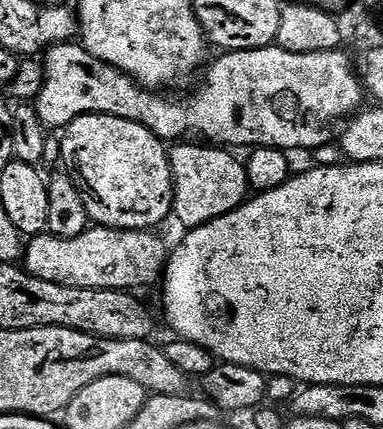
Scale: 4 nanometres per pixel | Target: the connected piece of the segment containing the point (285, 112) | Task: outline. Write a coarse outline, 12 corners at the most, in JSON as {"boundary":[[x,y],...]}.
{"boundary":[[51,45],[50,131],[107,113],[166,143],[329,143],[364,105],[337,48],[226,51],[187,101]]}

